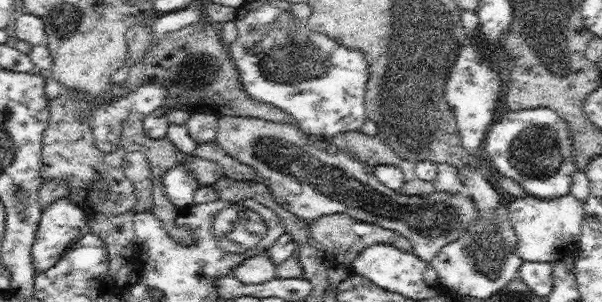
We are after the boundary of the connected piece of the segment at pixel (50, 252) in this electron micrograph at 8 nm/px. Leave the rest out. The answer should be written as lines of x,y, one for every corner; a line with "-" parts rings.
69,197
55,199
43,210
32,244
31,258
35,272
49,270
66,251
67,244
87,225
87,218

